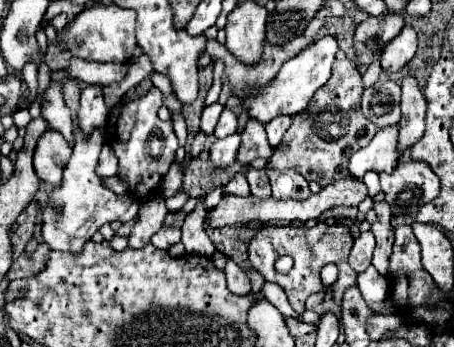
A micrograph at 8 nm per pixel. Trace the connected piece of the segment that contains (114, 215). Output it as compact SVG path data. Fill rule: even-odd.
M74 127L76 145L72 151L72 157L64 169L62 185L52 191L48 197L44 209L42 209L42 239L44 243L54 251L64 251L78 255L82 253L84 245L90 241L90 237L104 225L112 221L126 223L136 217L140 202L126 193L123 196L116 195L107 189L100 177L96 175L96 167L103 145L106 142L106 134L103 130L94 131L90 137L82 137L80 129Z

